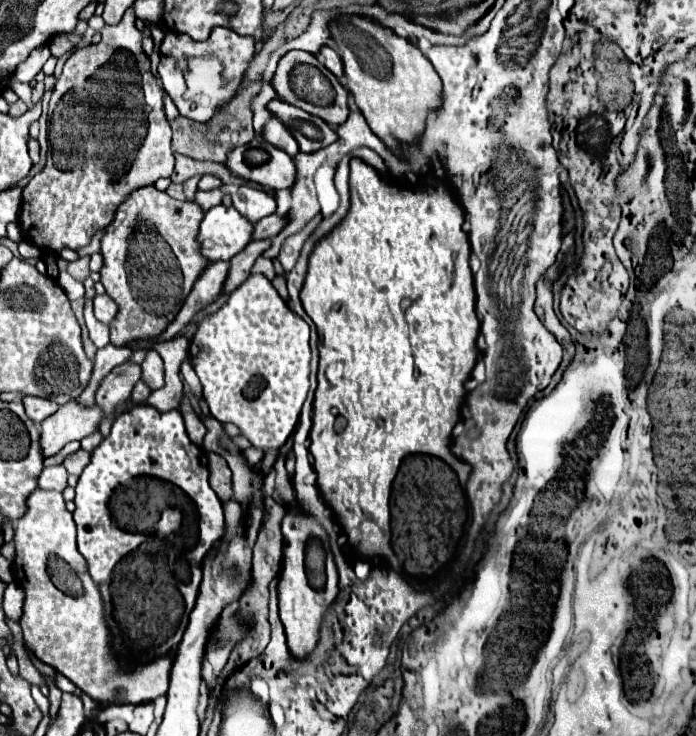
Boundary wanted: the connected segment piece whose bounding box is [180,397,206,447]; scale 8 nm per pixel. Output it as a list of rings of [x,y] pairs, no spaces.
[[[184,397],[184,403],[182,403],[182,409],[180,409],[180,411],[182,411],[184,423],[186,423],[188,437],[192,439],[192,443],[196,443],[196,445],[202,447],[202,439],[204,439],[204,435],[206,435],[206,427],[204,427],[204,423],[198,419],[198,415],[196,415],[196,411],[192,409],[188,397]]]

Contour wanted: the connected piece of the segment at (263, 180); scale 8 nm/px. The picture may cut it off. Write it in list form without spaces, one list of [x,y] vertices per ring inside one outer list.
[[[254,139],[252,143],[234,149],[228,155],[226,167],[248,181],[268,189],[290,189],[296,183],[296,163],[286,151],[272,147],[268,141]]]

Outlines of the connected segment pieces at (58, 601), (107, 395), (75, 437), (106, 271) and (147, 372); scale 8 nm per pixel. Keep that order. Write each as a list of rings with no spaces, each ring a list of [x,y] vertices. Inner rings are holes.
[[[36,489],[28,497],[28,511],[16,525],[14,543],[16,557],[12,573],[14,581],[24,589],[24,607],[20,617],[24,647],[30,649],[42,663],[70,679],[100,707],[114,705],[114,691],[118,687],[124,687],[136,705],[156,701],[160,695],[166,695],[170,667],[174,661],[172,655],[162,655],[160,659],[154,659],[154,663],[144,663],[144,667],[132,667],[118,659],[118,655],[112,655],[112,635],[104,619],[104,599],[100,599],[100,589],[96,589],[96,583],[88,573],[86,559],[76,547],[76,525],[72,513],[66,509],[62,493]],[[50,557],[64,559],[80,575],[84,585],[84,595],[80,599],[72,599],[54,587],[48,575]]]
[[[126,361],[120,367],[114,367],[96,389],[96,403],[110,415],[116,407],[130,399],[132,387],[140,379],[140,365]]]
[[[78,401],[62,405],[54,415],[42,421],[42,453],[44,457],[60,453],[70,441],[82,441],[86,435],[96,431],[104,419],[104,411],[98,405],[84,407]]]
[[[142,187],[142,189],[136,189],[116,211],[114,215],[114,221],[106,227],[106,233],[104,233],[104,239],[102,239],[102,257],[104,257],[104,267],[100,271],[102,275],[102,285],[106,287],[106,295],[114,299],[114,303],[118,305],[118,313],[116,313],[116,319],[110,323],[110,343],[120,347],[124,343],[131,342],[133,340],[152,340],[158,337],[161,331],[166,329],[166,325],[178,315],[180,307],[184,305],[184,299],[188,297],[188,293],[192,291],[196,279],[202,275],[202,271],[208,267],[208,259],[204,259],[204,255],[200,255],[200,243],[198,243],[198,227],[202,223],[202,217],[204,217],[204,211],[200,205],[192,203],[192,201],[176,201],[172,199],[168,193],[162,193],[158,191],[156,187]]]
[[[154,349],[148,351],[142,363],[142,381],[150,389],[160,389],[164,385],[164,363],[162,363],[162,357]]]

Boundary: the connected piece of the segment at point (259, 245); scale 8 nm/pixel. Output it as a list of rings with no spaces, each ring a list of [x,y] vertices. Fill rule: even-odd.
[[[266,239],[252,241],[240,255],[236,255],[236,259],[230,261],[230,273],[228,273],[228,279],[224,283],[224,295],[234,291],[236,287],[240,287],[240,283],[244,283],[248,279],[256,257],[262,255],[268,247],[270,247],[270,241],[266,241]]]

